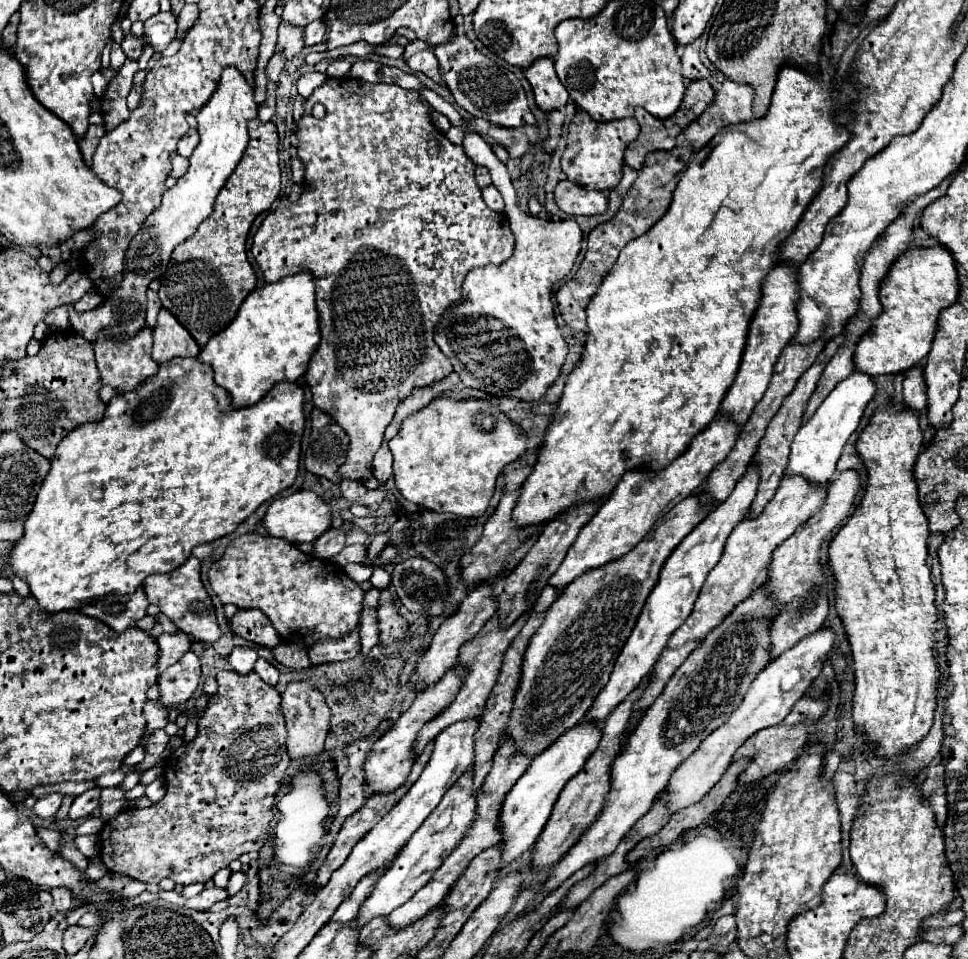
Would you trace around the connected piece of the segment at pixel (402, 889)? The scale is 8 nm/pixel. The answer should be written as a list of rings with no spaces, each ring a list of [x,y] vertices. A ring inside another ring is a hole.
[[[467,770],[443,796],[441,804],[433,810],[433,814],[423,822],[423,826],[411,836],[405,848],[397,854],[397,858],[391,862],[391,866],[385,870],[385,874],[377,880],[373,892],[369,898],[361,904],[359,914],[357,914],[357,926],[365,926],[371,918],[377,916],[387,916],[401,904],[405,904],[419,888],[423,888],[429,878],[435,874],[435,870],[441,866],[441,862],[449,856],[449,850],[461,842],[465,836],[465,830],[473,824],[473,810],[477,810],[477,796],[471,794],[473,778],[471,770]]]

